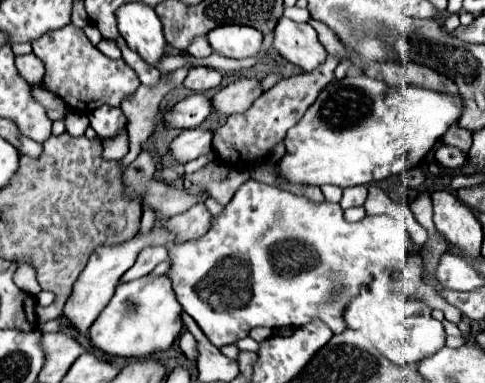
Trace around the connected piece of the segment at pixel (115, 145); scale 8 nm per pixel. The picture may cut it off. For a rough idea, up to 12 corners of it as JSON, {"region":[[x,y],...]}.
{"region":[[127,129],[111,139],[109,157],[105,161],[119,161],[129,151]]}

